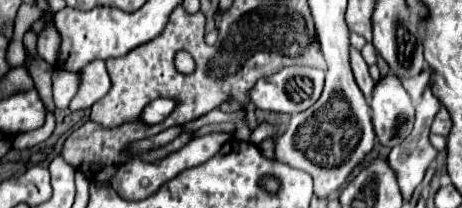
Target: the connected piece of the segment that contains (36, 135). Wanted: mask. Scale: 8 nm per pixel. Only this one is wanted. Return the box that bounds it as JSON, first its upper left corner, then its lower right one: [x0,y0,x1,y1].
[16,113,54,149]

